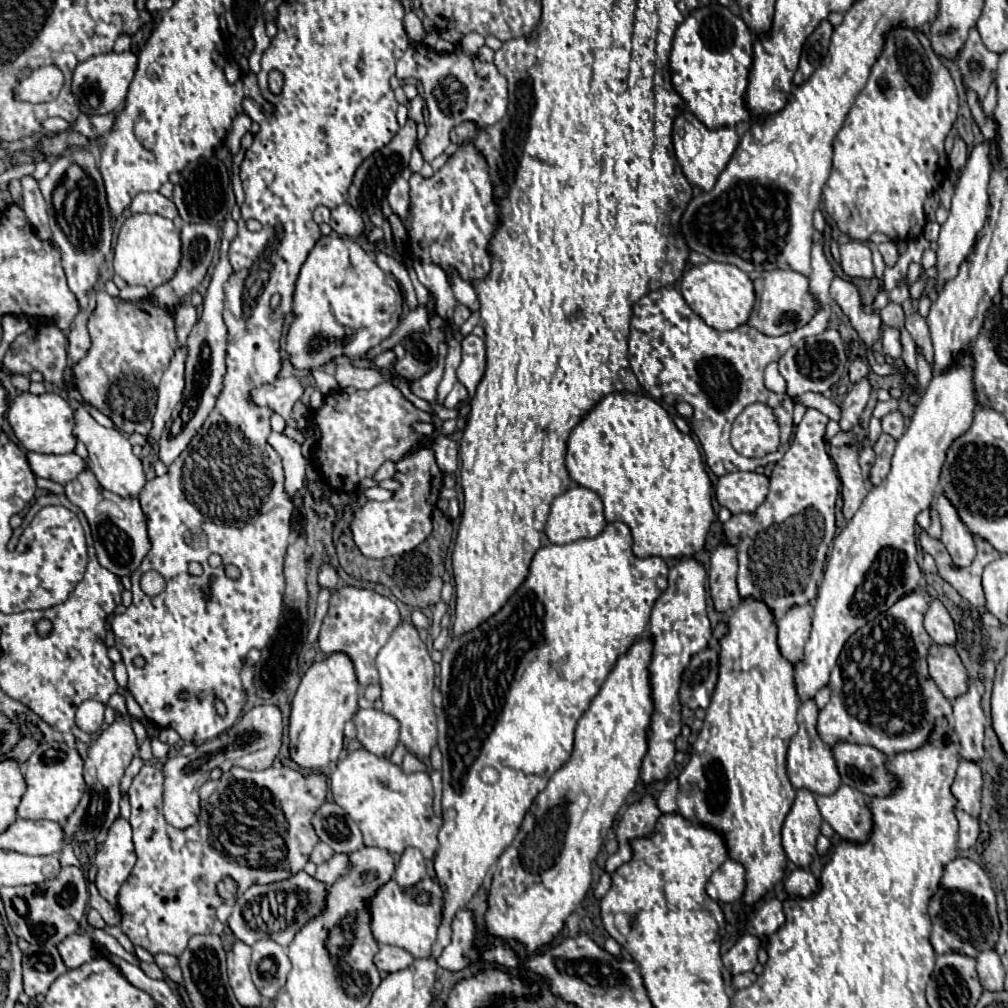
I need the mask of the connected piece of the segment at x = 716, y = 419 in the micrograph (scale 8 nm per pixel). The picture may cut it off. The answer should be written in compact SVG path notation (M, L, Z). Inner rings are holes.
M815 243L815 245L813 245L813 251L811 251L811 265L813 265L813 275L809 277L809 293L811 293L811 295L815 297L815 301L819 303L819 311L815 313L815 317L813 317L813 319L811 319L811 321L809 321L807 325L803 325L803 327L801 327L801 337L795 337L795 333L789 333L789 335L781 335L781 337L769 337L769 335L763 335L763 333L759 333L759 331L757 331L755 327L751 327L751 325L739 325L739 327L737 327L737 329L733 329L733 331L717 331L717 329L711 329L709 325L705 325L705 321L703 321L703 319L701 319L699 315L695 315L695 313L693 313L693 311L689 309L689 305L687 305L687 303L683 301L683 297L681 297L681 293L679 293L679 291L675 291L673 287L663 287L663 289L657 289L657 291L651 291L651 293L647 293L645 297L641 297L641 299L639 299L639 301L637 301L635 305L633 305L633 317L631 317L631 335L629 335L629 363L631 363L631 369L633 369L633 373L635 373L635 377L639 379L639 383L641 383L641 387L643 387L643 389L645 389L645 391L647 391L647 393L649 393L649 395L651 395L651 397L655 399L655 401L663 401L663 403L667 403L667 405L675 405L675 403L679 403L679 401L687 401L687 403L689 403L689 405L691 405L691 407L695 409L695 413L693 413L693 417L691 417L692 434L685 434L685 435L691 435L691 439L693 439L693 441L695 441L693 435L697 435L697 439L701 441L701 447L703 447L703 451L705 451L705 459L707 459L707 465L709 465L709 469L711 469L711 471L713 471L715 475L719 475L719 477L721 477L721 475L725 475L725 473L731 473L733 469L737 469L737 471L753 471L753 469L755 469L755 467L759 465L759 463L757 463L757 459L747 459L747 457L743 457L743 455L739 455L739 453L735 453L735 449L733 449L733 447L731 447L731 443L729 443L729 433L731 433L731 425L733 425L733 421L735 421L735 417L737 417L737 415L739 415L739 413L741 413L741 411L743 411L743 409L745 409L747 405L751 405L751 403L757 403L757 401L759 401L759 403L765 403L767 407L771 407L771 409L773 409L773 415L777 417L777 423L793 423L793 399L791 399L789 395L777 395L777 393L773 393L773 391L769 391L769 389L767 389L767 387L763 385L763 371L765 371L765 367L767 367L767 365L769 365L771 361L779 361L779 357L781 357L781 355L783 355L783 353L785 353L785 351L787 351L787 349L789 349L789 347L791 347L793 343L797 343L799 339L803 339L803 337L807 337L807 335L819 335L819 333L823 333L823 331L825 331L825 329L829 327L829 317L831 317L831 297L829 297L829 285L831 285L831 281L833 281L833 277L835 277L835 275L833 275L833 269L831 269L831 265L829 265L829 261L827 261L827 257L825 257L825 251L823 251L823 249L825 249L825 247L823 247L823 243Z

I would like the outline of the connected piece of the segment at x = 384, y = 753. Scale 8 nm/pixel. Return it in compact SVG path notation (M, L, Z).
M359 709L353 723L359 743L377 757L389 757L399 743L399 721L383 711Z

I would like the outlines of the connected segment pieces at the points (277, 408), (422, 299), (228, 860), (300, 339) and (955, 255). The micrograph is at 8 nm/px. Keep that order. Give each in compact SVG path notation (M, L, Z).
M287 377L287 379L277 379L275 383L261 385L253 389L249 395L255 405L269 407L275 413L289 417L293 405L303 397L303 383L299 377Z
M409 268L408 270L419 304L426 306L430 310L430 312L433 313L435 310L435 305L432 302L429 291L424 285L420 283L415 270L413 268Z
M145 763L145 765L141 767L141 771L135 775L135 779L133 779L133 783L131 783L131 787L129 787L129 801L131 801L131 817L129 817L129 823L131 823L131 827L133 827L133 843L135 843L137 863L135 863L135 867L133 867L129 879L121 885L119 895L117 895L119 913L121 913L121 929L123 929L123 933L131 939L133 945L139 945L139 947L147 949L147 951L153 953L153 955L157 955L157 953L169 953L169 955L179 957L193 935L211 933L213 921L215 921L215 909L217 909L221 903L225 903L225 901L217 895L217 891L215 891L215 885L217 885L223 877L235 879L237 885L239 885L237 895L243 895L243 893L245 893L251 885L255 885L255 883L259 883L259 885L275 883L275 881L281 881L281 879L287 879L287 877L299 873L299 871L305 867L305 863L309 861L309 855L311 855L313 847L319 843L319 837L317 837L317 833L315 833L313 827L311 827L311 819L315 817L317 809L327 801L327 795L329 795L327 775L323 775L323 773L319 773L319 771L303 775L303 773L299 773L299 771L295 771L295 769L289 769L289 767L269 767L269 769L259 771L259 773L257 773L257 771L247 771L247 769L235 767L235 769L227 771L227 773L223 773L219 781L225 781L225 783L227 783L227 789L215 789L215 781L211 781L211 779L209 779L207 783L203 783L201 789L199 789L201 809L203 809L203 813L201 813L201 825L205 827L203 831L201 831L201 827L199 827L201 826L199 821L195 823L193 827L189 827L187 831L179 831L179 829L171 827L171 825L163 819L163 773L161 773L159 769L155 769L151 763Z
M321 237L295 281L293 323L285 335L291 365L295 369L317 369L339 355L351 359L365 355L387 337L377 335L375 329L383 331L394 315L400 318L403 305L400 285L375 263L373 253L365 253L363 247L349 237Z
M981 141L977 143L969 157L965 167L961 169L961 177L955 185L955 195L953 195L953 205L949 209L949 219L941 225L941 233L939 233L939 249L937 249L937 269L939 269L939 283L943 285L945 281L949 281L951 277L955 277L959 265L965 261L967 253L971 251L971 245L975 243L975 237L979 233L979 229L983 229L985 217L987 217L987 185L989 185L989 175L991 175L991 143L989 141Z

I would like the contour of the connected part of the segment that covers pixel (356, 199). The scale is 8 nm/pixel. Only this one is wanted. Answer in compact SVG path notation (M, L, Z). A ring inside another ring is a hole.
M407 121L399 131L397 135L391 139L391 143L387 143L383 149L375 151L371 157L367 157L359 169L355 171L355 177L353 177L353 183L349 187L349 205L363 217L367 229L371 227L379 227L383 223L383 215L381 215L381 201L387 197L387 191L389 191L389 185L401 175L403 167L409 163L409 157L411 157L411 149L415 147L417 143L417 131L415 131L415 121Z

